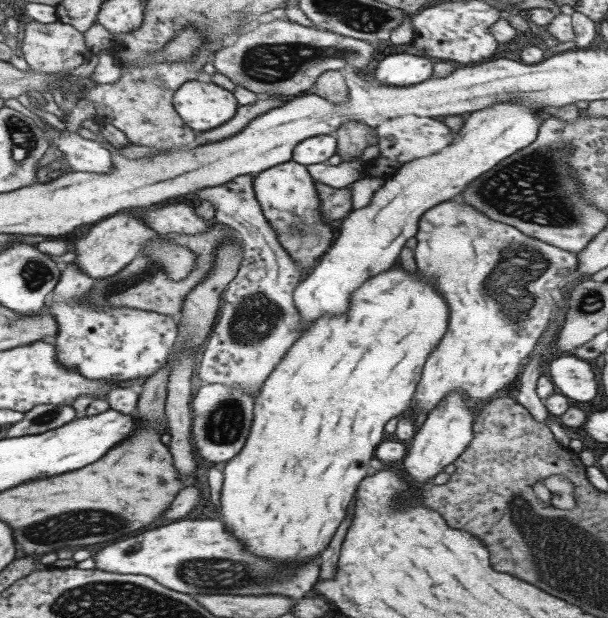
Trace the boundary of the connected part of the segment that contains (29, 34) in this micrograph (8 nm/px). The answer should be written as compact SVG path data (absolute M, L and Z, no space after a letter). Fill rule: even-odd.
M28 20L25 30L23 30L21 50L23 51L22 58L27 61L31 69L45 73L72 72L76 66L87 62L89 57L83 34L59 21L47 25Z

